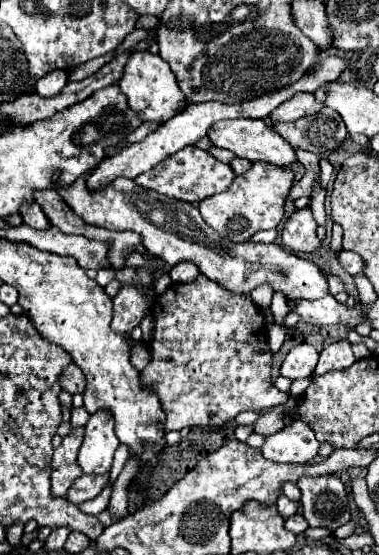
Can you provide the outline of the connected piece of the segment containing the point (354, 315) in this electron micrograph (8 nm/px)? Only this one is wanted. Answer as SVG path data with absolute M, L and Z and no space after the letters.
M323 297L317 301L293 301L293 305L289 305L293 313L297 313L301 317L301 321L311 323L311 325L335 325L335 323L343 323L347 327L355 327L361 321L363 315L363 307L345 307L341 303L335 301L335 297Z

